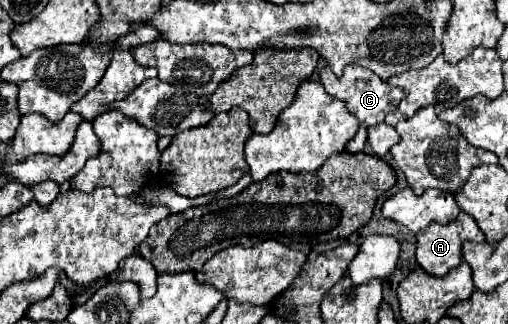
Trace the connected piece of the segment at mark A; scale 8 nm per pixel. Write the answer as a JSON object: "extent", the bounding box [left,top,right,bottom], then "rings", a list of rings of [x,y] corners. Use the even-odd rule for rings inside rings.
{"extent":[417,212,485,276],"rings":[[[461,212],[457,216],[457,220],[447,224],[447,226],[441,226],[441,224],[433,222],[417,236],[417,262],[431,276],[445,276],[447,272],[455,270],[461,264],[461,246],[467,240],[471,240],[471,242],[485,242],[485,236],[483,236],[483,232],[477,226],[473,216]]]}

